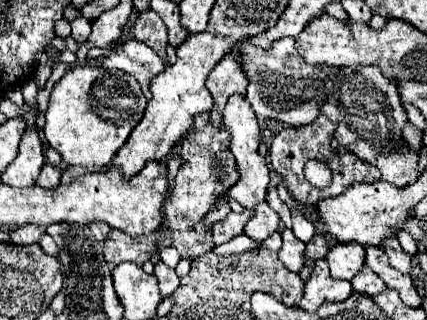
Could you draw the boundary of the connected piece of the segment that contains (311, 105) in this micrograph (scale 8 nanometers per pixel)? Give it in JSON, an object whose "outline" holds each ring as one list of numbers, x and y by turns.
{"outline":[[283,37,269,51,259,51,251,47,249,41,237,43,243,53,243,69,249,77,247,101,251,103,259,119,277,119,291,127,301,127,313,123,321,115,321,105,333,91,333,81,329,73,337,73,337,67,329,65,309,65,295,47,295,37]]}

